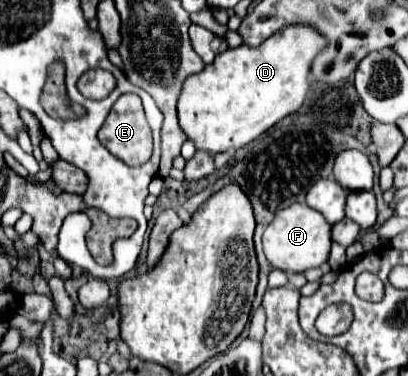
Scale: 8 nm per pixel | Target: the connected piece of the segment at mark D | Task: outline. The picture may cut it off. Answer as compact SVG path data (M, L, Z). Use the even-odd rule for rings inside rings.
M288 26L256 48L242 44L224 50L200 74L186 78L178 100L182 132L194 142L196 150L210 154L250 144L302 106L310 88L310 62L324 46L326 40L312 26Z

